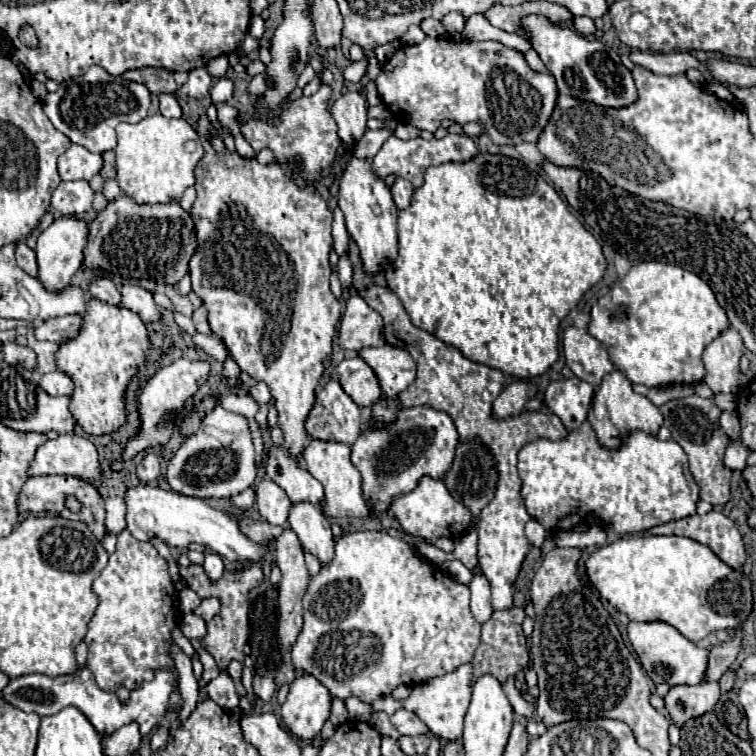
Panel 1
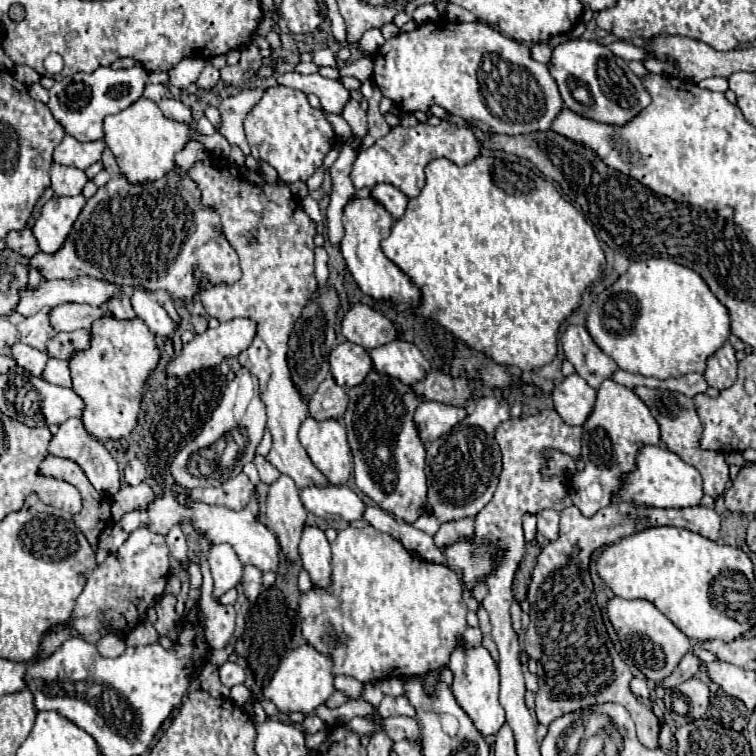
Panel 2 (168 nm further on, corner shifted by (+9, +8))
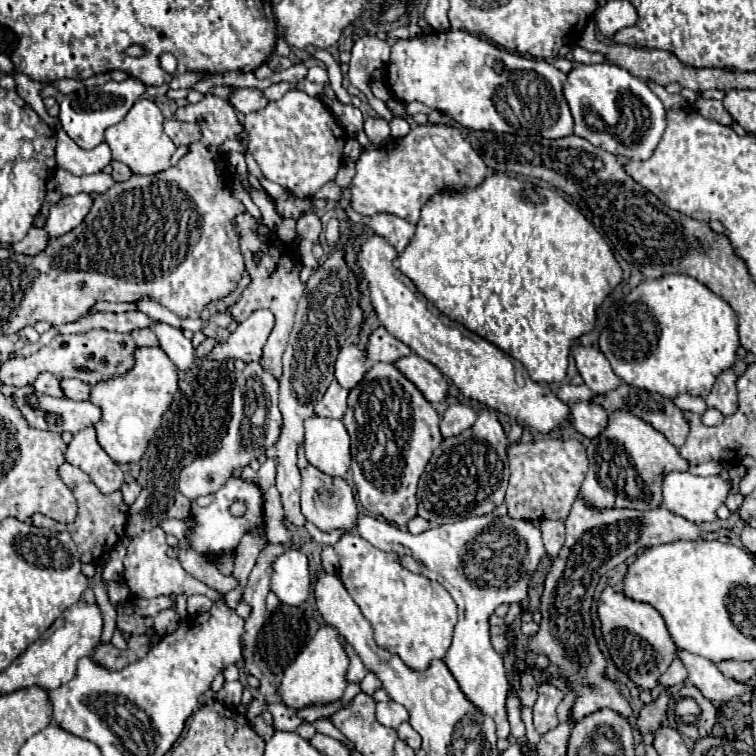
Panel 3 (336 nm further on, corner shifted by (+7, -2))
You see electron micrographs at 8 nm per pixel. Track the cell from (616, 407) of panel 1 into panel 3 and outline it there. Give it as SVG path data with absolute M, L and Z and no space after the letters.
M615 410L609 416L603 432L591 440L587 448L589 472L581 484L579 498L587 508L611 510L611 508L633 508L633 510L653 510L661 504L661 476L669 470L685 472L689 462L683 460L675 446L655 430L651 424L639 416Z

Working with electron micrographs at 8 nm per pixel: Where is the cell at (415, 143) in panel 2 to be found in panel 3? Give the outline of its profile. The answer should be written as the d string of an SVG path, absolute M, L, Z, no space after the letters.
M425 124L413 128L405 138L391 140L373 152L361 154L357 160L357 174L349 186L351 206L359 214L389 212L417 224L421 206L435 192L477 186L483 182L487 172L485 162L467 142L467 134L463 130Z

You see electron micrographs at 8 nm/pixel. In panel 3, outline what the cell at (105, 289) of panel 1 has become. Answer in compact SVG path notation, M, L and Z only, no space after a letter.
M143 328L143 330L133 330L131 338L135 340L137 346L157 346L157 338L153 334L151 328Z

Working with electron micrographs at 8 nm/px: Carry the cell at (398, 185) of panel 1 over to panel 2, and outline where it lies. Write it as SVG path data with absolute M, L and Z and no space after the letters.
M377 184L373 190L371 190L371 198L375 198L391 216L393 220L399 220L407 208L407 196L393 188L391 184Z

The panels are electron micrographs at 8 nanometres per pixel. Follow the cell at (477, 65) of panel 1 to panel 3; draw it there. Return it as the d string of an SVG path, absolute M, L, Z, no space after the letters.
M465 30L429 32L413 40L397 40L391 46L391 58L387 62L387 86L395 100L421 102L431 110L451 116L467 130L491 130L515 136L563 138L573 134L573 118L561 92L563 80L565 74L553 64L507 52Z

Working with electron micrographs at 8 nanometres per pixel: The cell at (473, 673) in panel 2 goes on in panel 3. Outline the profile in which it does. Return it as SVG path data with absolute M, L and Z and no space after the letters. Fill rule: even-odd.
M363 512L355 520L355 532L379 550L411 554L415 560L419 560L423 576L437 580L453 596L459 608L459 620L453 632L451 648L445 656L445 664L459 682L463 694L467 694L467 700L477 710L483 710L483 714L495 720L497 738L507 738L509 722L505 714L505 698L509 692L509 678L505 674L501 656L507 650L507 640L499 634L491 636L489 642L487 620L499 604L521 602L527 596L531 574L545 554L541 532L533 528L531 522L513 520L507 516L495 518L487 514L455 524L443 524L439 528L431 528L423 534L413 536L407 530L399 530L395 524L377 520ZM491 644L499 654L493 650Z

